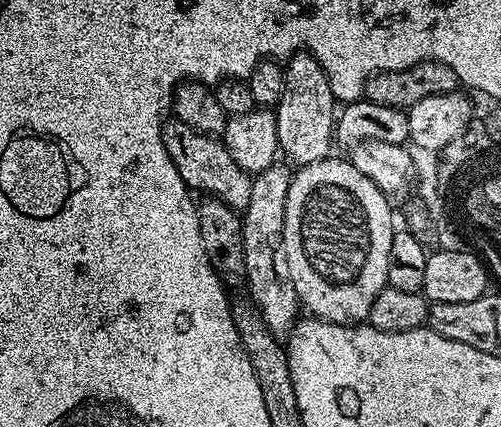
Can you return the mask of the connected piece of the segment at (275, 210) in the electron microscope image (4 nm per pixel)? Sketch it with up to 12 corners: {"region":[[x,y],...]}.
{"region":[[293,173],[252,176],[241,213],[249,297],[276,339],[301,311],[285,263]]}

